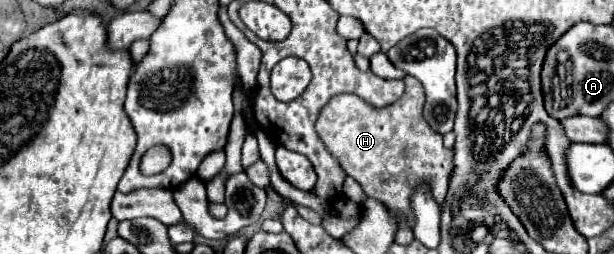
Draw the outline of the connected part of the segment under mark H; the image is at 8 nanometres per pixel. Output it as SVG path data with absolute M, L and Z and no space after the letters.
M410 75L404 79L404 83L406 83L404 95L394 105L388 105L386 109L374 109L372 105L366 105L356 95L332 97L326 103L326 107L322 109L316 129L318 129L318 135L322 137L322 141L326 143L326 147L334 153L334 157L338 157L344 171L362 185L364 193L368 197L378 199L392 213L396 223L398 223L398 215L404 215L408 227L412 229L414 227L414 213L410 207L410 195L414 193L414 189L418 185L422 185L422 183L430 185L434 201L442 207L446 201L448 183L450 183L450 177L454 171L454 151L446 149L442 145L442 135L436 133L434 129L430 129L430 125L426 123L426 119L422 115L424 103L426 103L422 83Z

